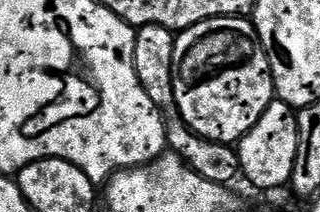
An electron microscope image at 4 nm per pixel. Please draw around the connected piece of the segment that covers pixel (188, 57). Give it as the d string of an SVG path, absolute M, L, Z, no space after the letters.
M248 17L212 18L180 31L176 35L173 57L173 104L185 125L201 138L212 142L236 144L255 128L255 123L275 100L273 74L263 44L257 39L257 27Z

